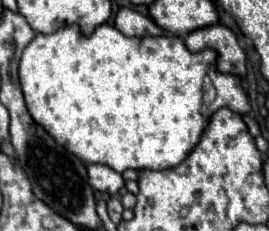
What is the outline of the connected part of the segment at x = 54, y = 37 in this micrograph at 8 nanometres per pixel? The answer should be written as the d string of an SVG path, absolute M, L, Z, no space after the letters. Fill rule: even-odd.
M78 24L66 26L54 34L36 34L34 40L28 44L28 48L24 50L22 58L20 58L20 84L22 84L22 92L24 92L24 100L26 100L26 108L30 112L30 116L62 146L70 144L70 152L74 156L78 156L80 160L88 162L88 164L106 164L110 168L114 168L116 172L124 172L128 168L132 170L164 170L164 168L174 168L176 164L184 162L188 158L188 152L192 152L192 148L198 144L204 128L208 126L210 116L220 110L220 108L230 108L238 114L248 114L250 112L250 104L246 98L246 90L242 88L242 82L238 76L234 74L222 74L216 70L216 52L214 50L202 50L202 52L190 52L184 44L182 38L176 36L144 36L144 38L128 38L124 36L118 28L114 28L112 24L100 24L94 28L92 34L82 34ZM210 74L210 80L216 88L216 98L212 102L212 114L204 114L202 112L202 98L204 98L204 78Z

